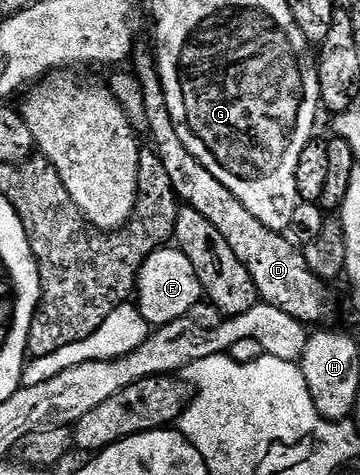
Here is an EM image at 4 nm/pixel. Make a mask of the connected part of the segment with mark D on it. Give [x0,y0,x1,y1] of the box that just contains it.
[131,45,333,325]

